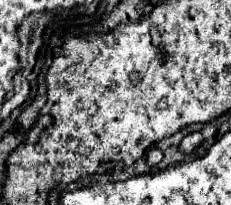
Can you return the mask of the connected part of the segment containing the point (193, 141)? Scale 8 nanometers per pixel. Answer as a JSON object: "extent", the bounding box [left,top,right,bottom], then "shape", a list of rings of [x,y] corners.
{"extent":[178,132,204,154],"shape":[[[192,132],[192,134],[184,136],[184,140],[180,142],[178,150],[180,150],[182,154],[192,154],[192,152],[202,144],[202,142],[204,142],[204,136],[202,136],[200,132]]]}

